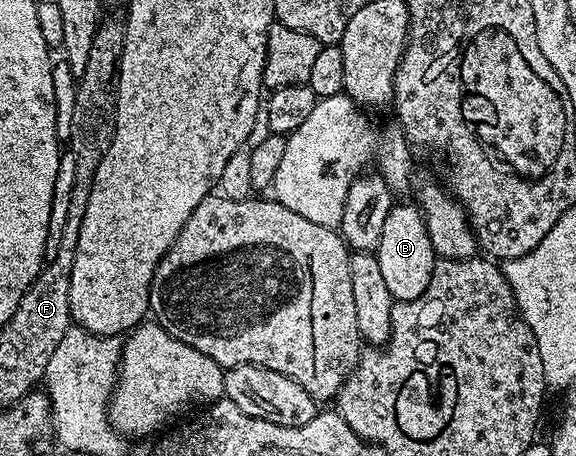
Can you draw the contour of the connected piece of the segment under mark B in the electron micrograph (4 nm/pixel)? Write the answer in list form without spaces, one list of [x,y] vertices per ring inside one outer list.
[[[393,204],[390,215],[386,215],[386,224],[382,226],[382,243],[378,243],[374,252],[393,302],[413,301],[418,299],[418,295],[422,295],[422,291],[426,291],[438,254],[430,243],[424,214],[415,204]]]

